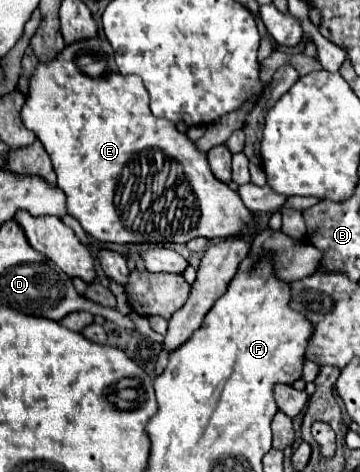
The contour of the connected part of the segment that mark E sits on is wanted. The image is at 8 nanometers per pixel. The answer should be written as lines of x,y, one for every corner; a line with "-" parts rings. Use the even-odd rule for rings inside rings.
83,40
83,42
75,42
71,46
67,46
53,62
49,64
39,64
31,84
29,84
29,96
27,102
23,106
23,124
27,130
35,132
35,136
41,140
41,144
45,146
51,162
53,162
53,170
57,174
57,188
63,190
63,194
67,196
67,214
73,216
75,220
79,220
79,224
83,226
83,230
99,240
99,242
111,242
111,244
163,244
163,242
177,242
177,244
187,244
191,238
207,238
207,240
227,240
227,238
235,238
239,234
243,234
247,228
253,228
253,214
243,206
241,198
237,192
233,192
227,184
219,182
217,178
213,178
211,170
209,170
209,162
207,162
207,152
197,150
197,146
185,136
181,134
173,122
169,120
161,120
155,118
149,110
149,98
147,98
147,90
141,82
139,76
123,76
117,72
115,60
113,60
113,48
107,40
-
149,152
161,152
165,166
157,172
153,170
153,162
149,168

